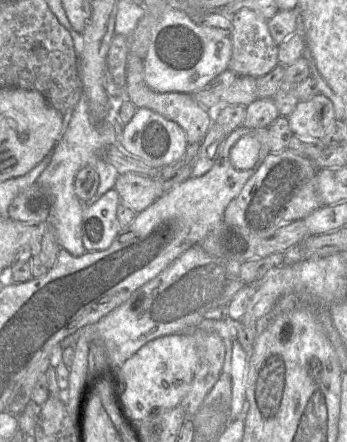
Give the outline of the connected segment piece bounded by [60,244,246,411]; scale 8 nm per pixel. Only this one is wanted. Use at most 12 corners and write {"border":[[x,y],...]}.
{"border":[[196,244],[95,324],[111,376],[154,339],[190,330],[225,344],[202,406],[232,398],[238,321],[203,316],[246,285],[237,261]]}

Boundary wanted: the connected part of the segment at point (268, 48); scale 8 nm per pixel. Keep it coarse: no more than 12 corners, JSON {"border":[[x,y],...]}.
{"border":[[250,9],[230,18],[238,77],[262,77],[279,64],[268,20]]}

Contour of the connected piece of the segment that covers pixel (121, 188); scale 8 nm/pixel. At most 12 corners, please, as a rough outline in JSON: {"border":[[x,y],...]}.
{"border":[[119,175],[120,203],[136,213],[162,195],[156,180]]}

